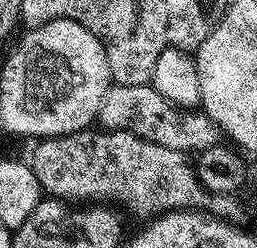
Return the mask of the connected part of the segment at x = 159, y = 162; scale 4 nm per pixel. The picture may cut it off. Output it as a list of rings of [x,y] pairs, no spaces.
[[[94,131],[73,132],[67,136],[48,136],[35,143],[38,145],[34,148],[32,167],[47,197],[69,202],[74,206],[83,204],[127,208],[132,215],[146,216],[145,218],[163,216],[165,212],[181,212],[186,209],[202,210],[207,207],[205,204],[215,203],[214,194],[207,192],[198,181],[191,157],[185,151],[168,150],[168,146],[153,144],[131,132]]]

